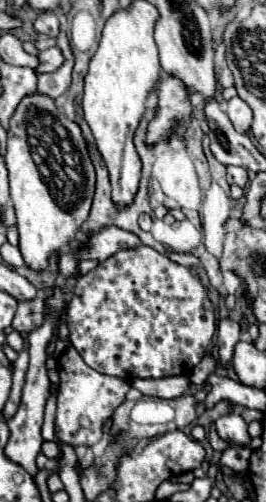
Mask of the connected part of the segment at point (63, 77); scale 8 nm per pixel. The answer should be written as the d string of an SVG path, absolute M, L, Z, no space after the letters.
M62 21L62 27L60 29L62 29L62 33L56 39L56 47L62 51L62 55L64 55L66 61L54 73L42 73L38 77L38 91L36 91L40 95L48 95L52 99L58 99L70 87L70 73L72 73L72 65L74 65L74 55L70 51L68 39L66 39L64 21Z

